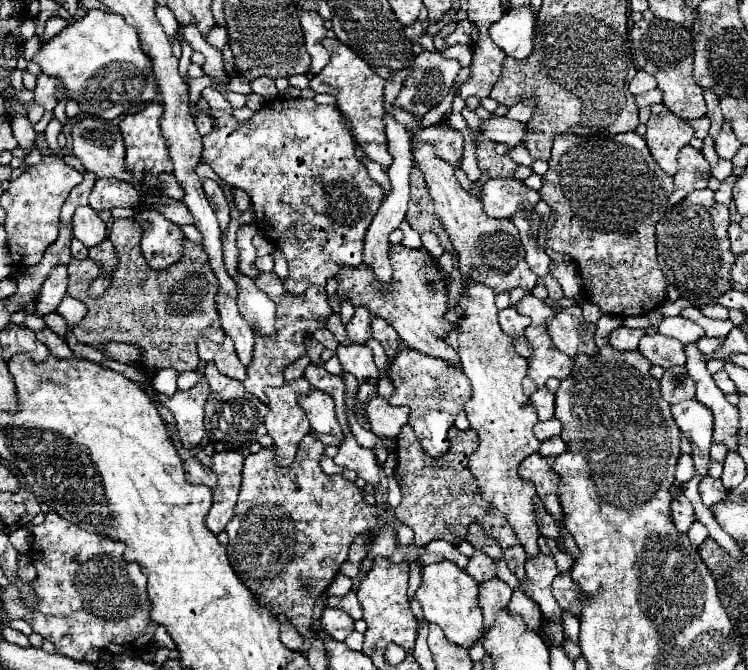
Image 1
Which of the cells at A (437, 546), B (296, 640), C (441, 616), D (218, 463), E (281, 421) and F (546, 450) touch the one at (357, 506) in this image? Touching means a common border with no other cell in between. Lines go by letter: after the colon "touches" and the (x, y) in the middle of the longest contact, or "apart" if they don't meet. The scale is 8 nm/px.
A: apart
B: touches (291, 623)
C: apart
D: touches (237, 496)
E: touches (294, 455)
F: apart

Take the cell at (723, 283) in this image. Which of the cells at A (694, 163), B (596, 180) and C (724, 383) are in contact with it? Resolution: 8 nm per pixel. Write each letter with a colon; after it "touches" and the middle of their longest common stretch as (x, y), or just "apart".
A: touches (687, 196)
B: touches (656, 247)
C: apart

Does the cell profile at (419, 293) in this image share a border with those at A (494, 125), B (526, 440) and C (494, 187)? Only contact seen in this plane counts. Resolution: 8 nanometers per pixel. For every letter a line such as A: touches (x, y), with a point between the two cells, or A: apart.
A: apart
B: touches (451, 346)
C: apart

